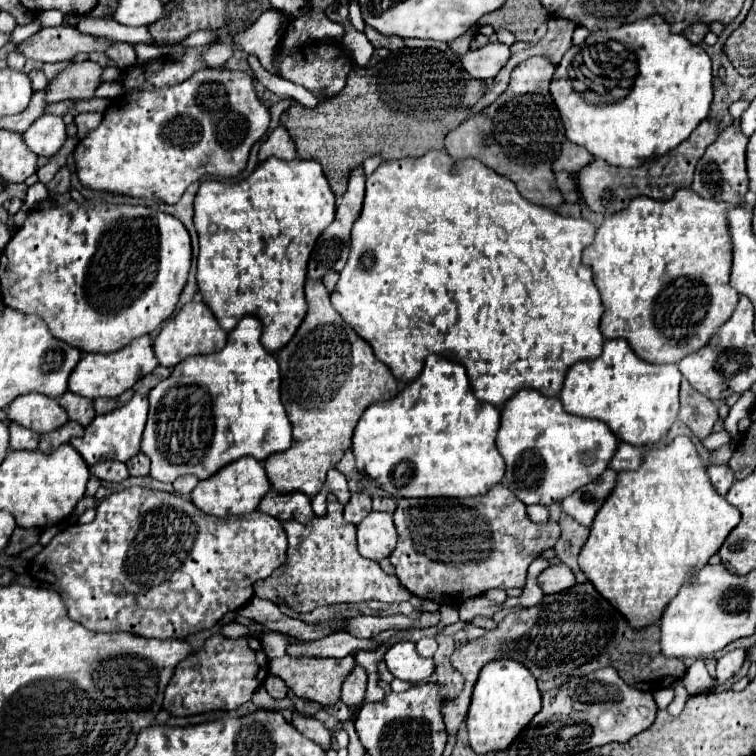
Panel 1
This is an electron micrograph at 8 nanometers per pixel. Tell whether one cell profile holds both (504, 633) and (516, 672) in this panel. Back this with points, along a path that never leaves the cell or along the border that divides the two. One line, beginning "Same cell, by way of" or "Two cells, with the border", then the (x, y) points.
Two cells, with the border (465, 724), (471, 703), (472, 691), (477, 683), (481, 668), (487, 662), (501, 658), (518, 660), (537, 679), (539, 690), (542, 693)

